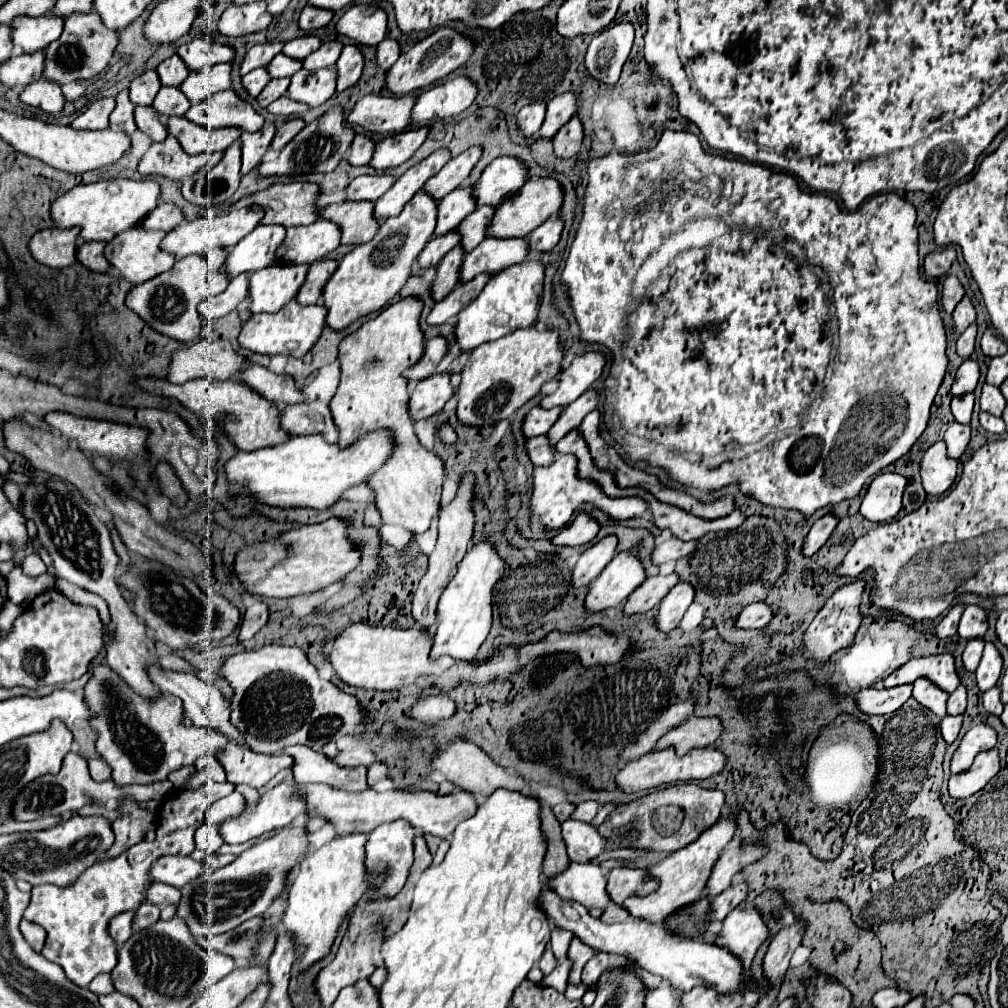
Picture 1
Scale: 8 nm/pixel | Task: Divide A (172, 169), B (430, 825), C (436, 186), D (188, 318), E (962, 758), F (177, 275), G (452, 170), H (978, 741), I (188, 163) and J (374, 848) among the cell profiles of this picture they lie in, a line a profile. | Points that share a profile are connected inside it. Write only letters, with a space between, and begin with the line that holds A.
A I
B
C G
D F
E H
J

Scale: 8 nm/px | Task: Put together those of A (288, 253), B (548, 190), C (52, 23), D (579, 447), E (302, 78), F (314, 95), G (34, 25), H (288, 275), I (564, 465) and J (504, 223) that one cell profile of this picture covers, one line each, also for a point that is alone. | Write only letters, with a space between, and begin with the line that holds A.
A
B J
C G
D
E F
H
I

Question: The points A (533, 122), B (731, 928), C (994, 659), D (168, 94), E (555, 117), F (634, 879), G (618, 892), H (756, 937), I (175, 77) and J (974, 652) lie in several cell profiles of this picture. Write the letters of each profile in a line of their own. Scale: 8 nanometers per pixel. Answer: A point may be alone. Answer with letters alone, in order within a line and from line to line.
A
B H
C
D
E
F G
I
J

